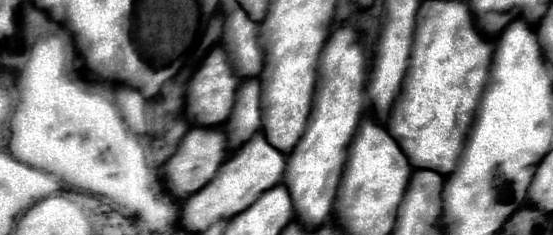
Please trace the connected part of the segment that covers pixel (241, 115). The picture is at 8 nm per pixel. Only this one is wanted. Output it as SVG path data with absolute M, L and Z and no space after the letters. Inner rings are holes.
M246 79L236 93L234 113L224 125L228 151L242 147L256 131L260 131L260 85L258 79Z

